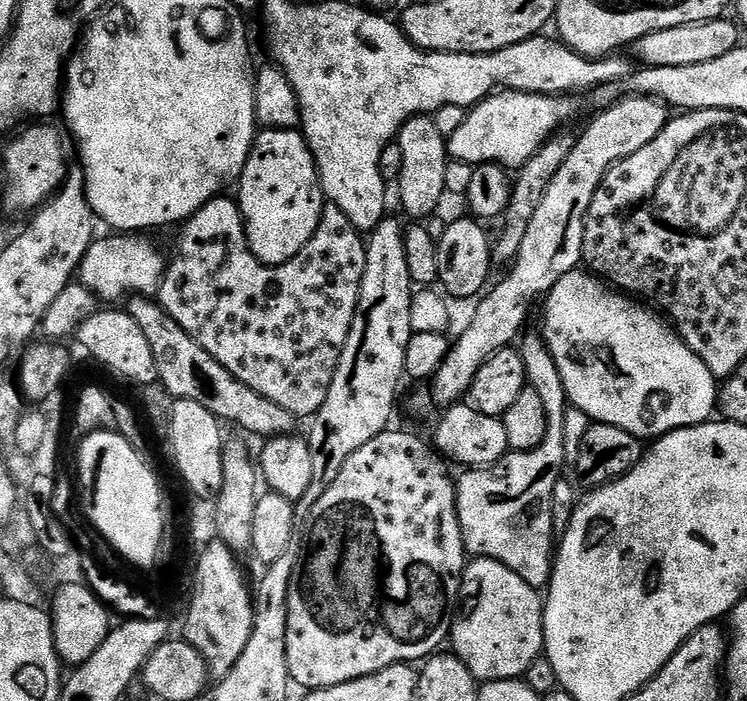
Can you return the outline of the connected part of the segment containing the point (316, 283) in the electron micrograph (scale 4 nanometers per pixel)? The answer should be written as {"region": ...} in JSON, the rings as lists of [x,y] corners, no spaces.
{"region":[[[221,194],[216,199],[208,201],[194,215],[183,221],[184,233],[181,234],[180,241],[176,244],[176,253],[167,261],[164,281],[160,283],[159,307],[172,315],[174,322],[178,322],[178,326],[182,326],[182,330],[186,330],[186,334],[193,336],[198,342],[198,346],[202,346],[202,350],[206,350],[206,354],[210,354],[215,360],[222,362],[222,366],[226,366],[226,370],[230,370],[230,374],[234,374],[234,378],[238,378],[238,382],[250,386],[250,390],[254,390],[262,398],[270,398],[270,402],[278,402],[278,406],[290,410],[290,414],[301,418],[311,418],[322,406],[322,402],[326,402],[330,382],[334,382],[334,370],[338,370],[338,362],[342,358],[342,350],[346,346],[350,326],[354,322],[354,314],[360,301],[362,274],[366,270],[365,237],[352,227],[350,218],[346,218],[346,214],[342,214],[342,210],[338,210],[338,206],[325,203],[324,212],[318,222],[318,230],[310,238],[310,242],[306,242],[306,246],[298,255],[290,258],[285,264],[275,266],[263,264],[248,245],[239,203],[235,199],[227,200],[226,197],[227,195]]]}

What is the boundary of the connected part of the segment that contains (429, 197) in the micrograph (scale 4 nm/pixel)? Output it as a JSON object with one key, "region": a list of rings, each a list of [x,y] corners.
{"region":[[[431,115],[415,116],[413,120],[407,120],[400,128],[398,143],[402,150],[402,170],[398,181],[400,204],[410,215],[416,216],[412,218],[424,218],[420,216],[430,215],[439,206],[440,199],[445,199],[446,196],[444,190],[446,186],[446,166],[450,163],[446,138],[442,134],[438,134],[438,126]]]}

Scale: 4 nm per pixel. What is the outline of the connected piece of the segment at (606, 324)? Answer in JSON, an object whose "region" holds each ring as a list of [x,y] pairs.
{"region":[[[584,270],[566,274],[566,278],[552,287],[543,304],[544,345],[558,366],[558,374],[562,374],[568,404],[582,410],[589,421],[618,426],[641,438],[659,438],[667,432],[713,419],[718,408],[717,377],[712,376],[706,362],[686,346],[671,323],[661,319],[651,307],[613,290]]]}

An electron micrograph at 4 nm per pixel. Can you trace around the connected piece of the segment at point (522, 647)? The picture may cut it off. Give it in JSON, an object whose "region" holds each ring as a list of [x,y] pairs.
{"region":[[[485,556],[469,559],[460,576],[458,611],[450,624],[450,644],[456,647],[453,648],[455,655],[460,657],[477,681],[521,679],[530,662],[544,652],[544,605],[541,593],[518,578],[514,570],[502,566],[502,562]]]}

